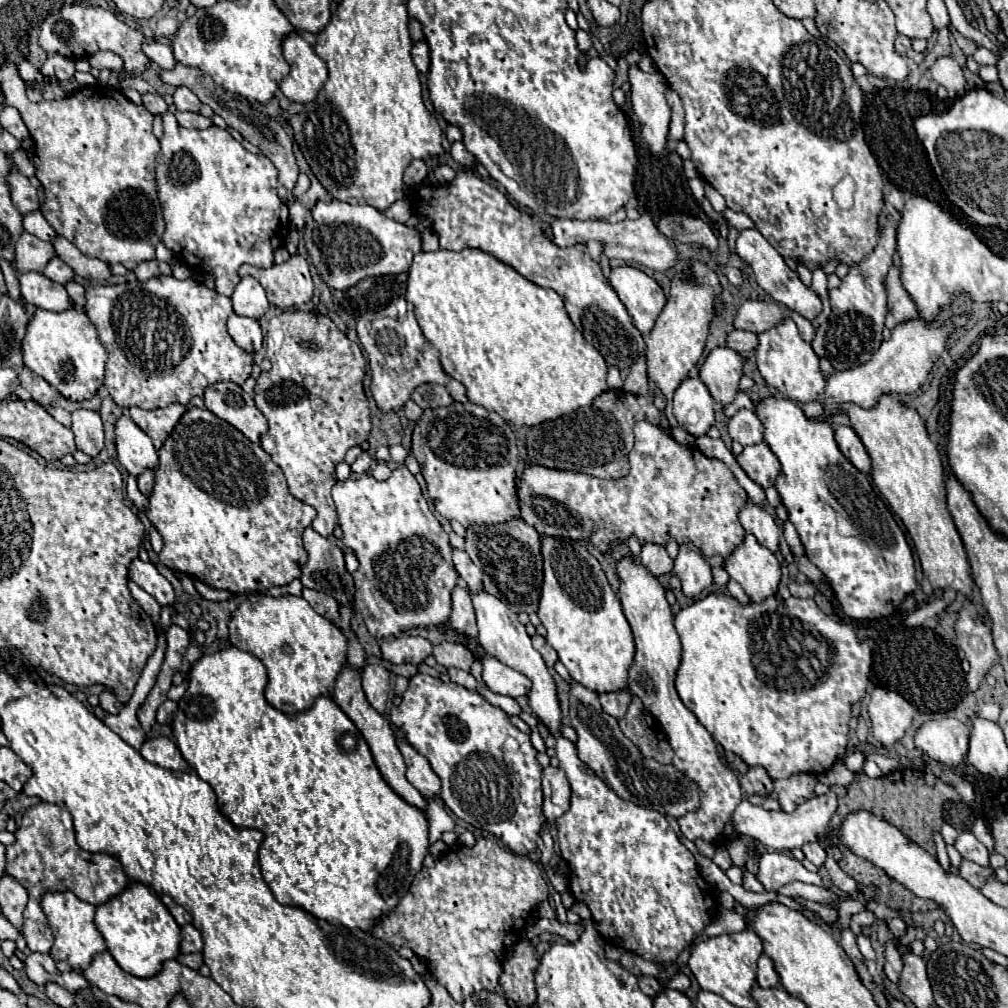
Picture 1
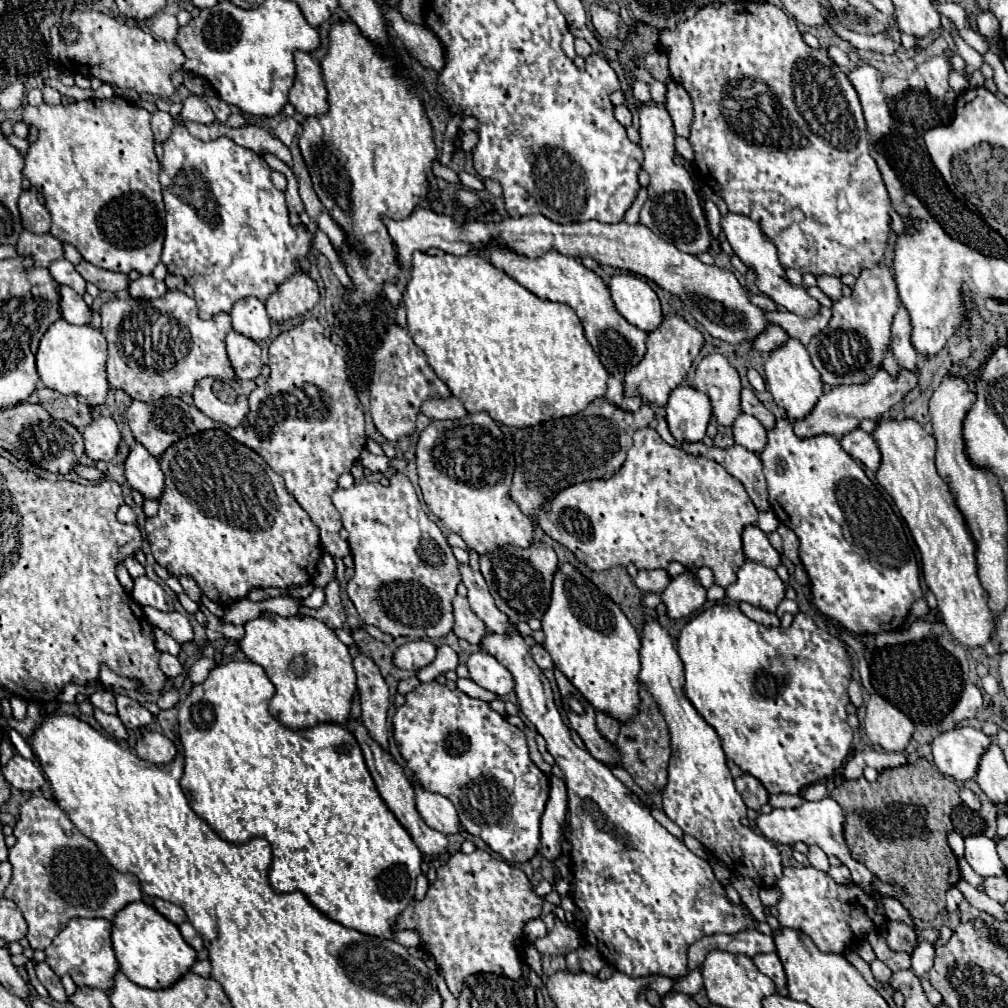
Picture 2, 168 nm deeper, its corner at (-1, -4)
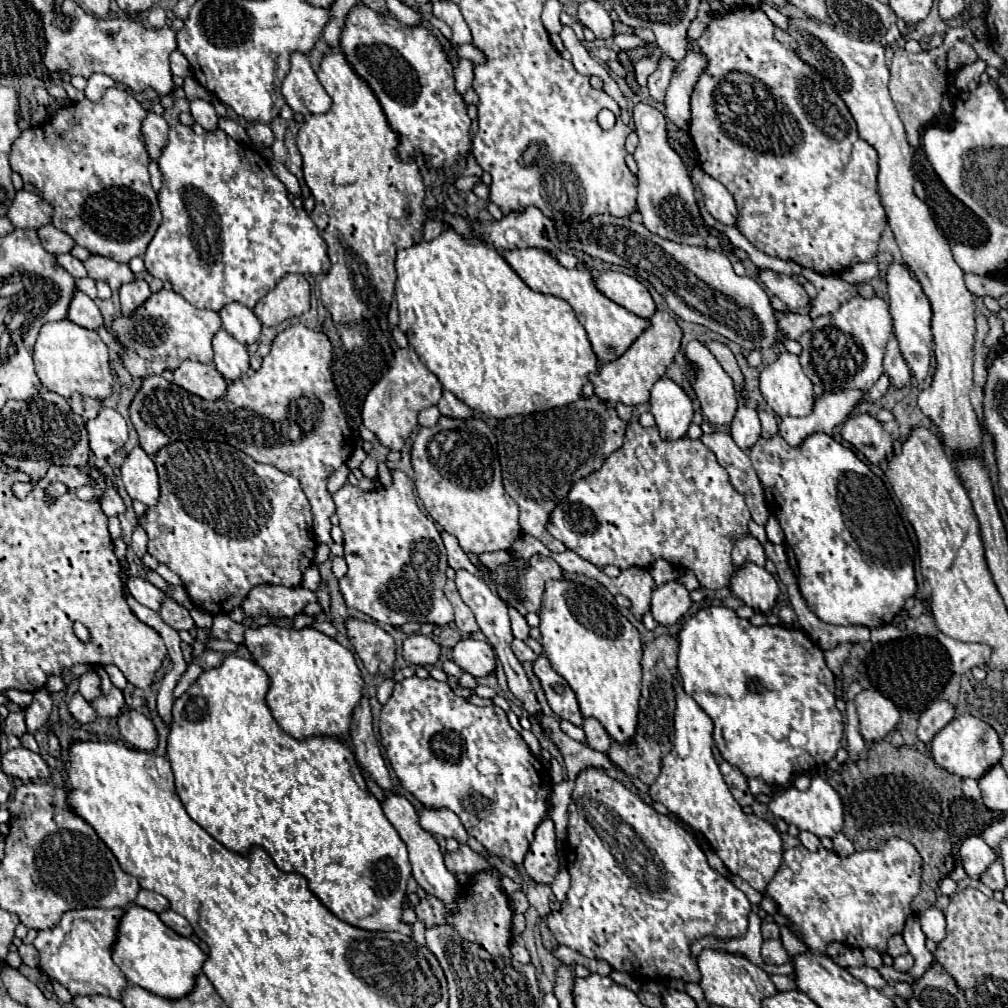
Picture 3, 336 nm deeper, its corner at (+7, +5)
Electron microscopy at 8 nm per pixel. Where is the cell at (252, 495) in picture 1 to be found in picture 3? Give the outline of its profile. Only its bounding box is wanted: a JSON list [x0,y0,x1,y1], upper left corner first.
[140,441,316,615]

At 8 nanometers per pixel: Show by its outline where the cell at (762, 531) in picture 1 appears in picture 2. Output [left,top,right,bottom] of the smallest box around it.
[742,526,780,568]

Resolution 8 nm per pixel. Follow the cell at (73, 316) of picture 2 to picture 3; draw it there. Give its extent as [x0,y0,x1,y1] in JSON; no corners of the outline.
[68,291,102,329]

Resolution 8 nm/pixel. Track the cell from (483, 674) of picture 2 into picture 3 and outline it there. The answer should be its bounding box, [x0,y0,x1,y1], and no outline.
[452,639,496,677]

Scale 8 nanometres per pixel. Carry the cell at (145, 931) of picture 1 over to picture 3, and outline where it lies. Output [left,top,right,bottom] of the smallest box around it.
[112,905,206,999]

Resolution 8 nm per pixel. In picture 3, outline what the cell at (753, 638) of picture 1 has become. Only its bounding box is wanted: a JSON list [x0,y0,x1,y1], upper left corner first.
[678,605,844,789]

